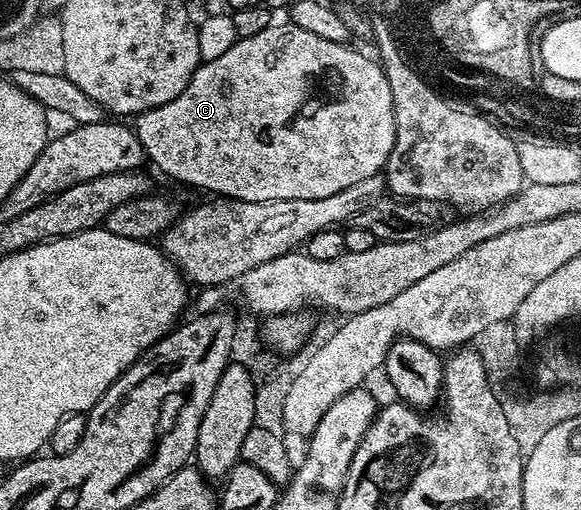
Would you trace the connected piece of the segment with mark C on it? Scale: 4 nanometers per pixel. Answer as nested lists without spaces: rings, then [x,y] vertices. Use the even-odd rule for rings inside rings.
[[[282,21],[274,22],[263,33],[255,33],[255,37],[238,39],[223,57],[215,57],[215,61],[204,61],[197,68],[187,89],[175,97],[175,101],[167,101],[167,105],[159,105],[155,109],[143,112],[136,116],[135,130],[139,141],[143,145],[148,162],[154,163],[165,175],[170,175],[173,179],[178,179],[181,183],[190,183],[193,187],[202,187],[205,191],[213,191],[214,196],[227,199],[242,199],[243,201],[293,201],[293,195],[301,195],[301,187],[297,187],[297,193],[293,193],[295,186],[293,175],[301,177],[331,177],[335,173],[336,189],[347,189],[350,185],[357,184],[367,177],[378,174],[384,168],[387,157],[395,145],[395,113],[393,112],[393,98],[391,97],[391,85],[387,85],[385,69],[376,58],[364,55],[361,51],[356,51],[353,45],[336,43],[335,41],[323,41],[323,37],[315,37],[315,33],[307,33],[307,29],[299,29],[293,23]]]

